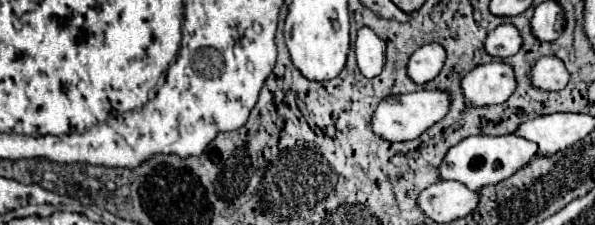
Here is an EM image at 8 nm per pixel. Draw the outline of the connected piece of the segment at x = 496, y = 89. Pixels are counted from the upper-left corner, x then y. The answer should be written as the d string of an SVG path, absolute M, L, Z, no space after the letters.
M502 61L480 65L462 77L462 93L468 105L486 107L504 103L516 87L514 71Z

